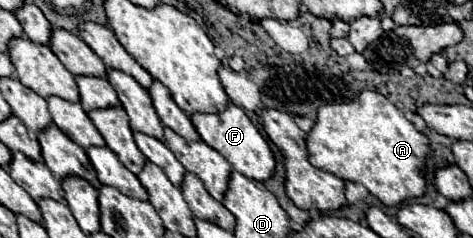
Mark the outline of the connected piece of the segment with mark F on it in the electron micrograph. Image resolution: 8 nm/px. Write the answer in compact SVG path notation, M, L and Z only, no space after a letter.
M229 103L227 109L219 111L219 113L193 113L191 121L193 121L197 133L201 135L201 139L207 145L211 145L213 149L217 149L233 165L233 169L237 169L245 177L255 179L255 181L265 181L273 175L273 169L275 169L273 153L271 153L267 141L261 137L261 133L249 121L249 117L245 115L245 111L241 107Z

